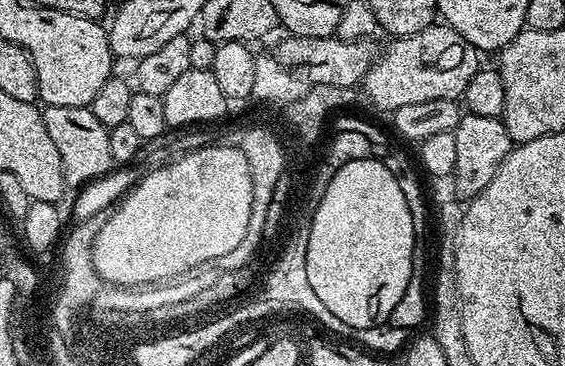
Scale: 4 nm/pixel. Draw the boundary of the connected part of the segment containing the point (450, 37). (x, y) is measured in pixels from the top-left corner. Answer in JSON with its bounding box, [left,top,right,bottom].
[361,25,481,113]

